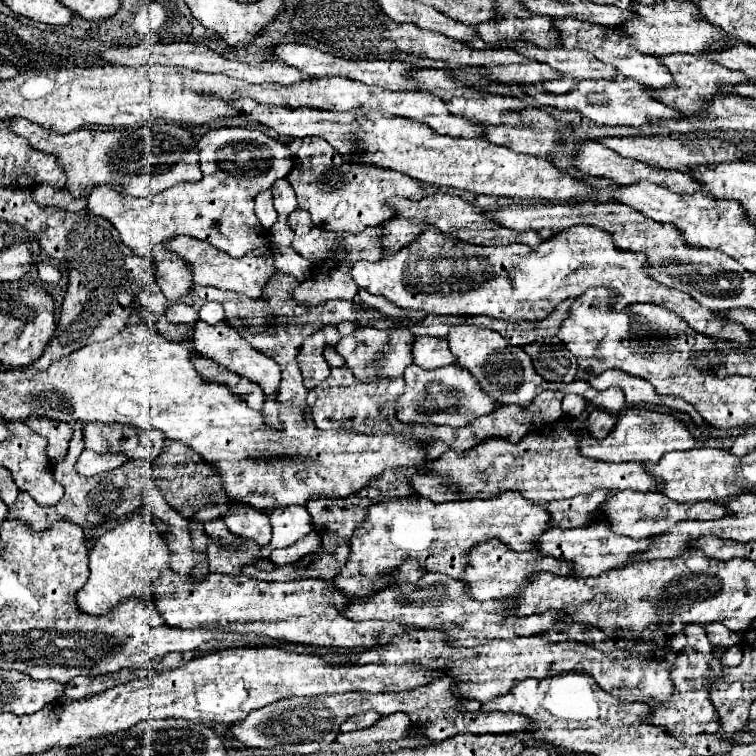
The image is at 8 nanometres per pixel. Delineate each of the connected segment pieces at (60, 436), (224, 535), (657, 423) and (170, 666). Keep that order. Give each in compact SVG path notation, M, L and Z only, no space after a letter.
M28 418L26 424L36 434L48 438L46 456L48 456L48 460L52 464L58 464L66 456L66 452L68 452L68 442L70 442L70 436L72 436L70 424L48 420L48 418Z
M212 520L212 522L206 522L204 524L204 530L206 530L206 534L210 536L210 538L218 538L218 540L222 540L226 546L236 546L240 540L238 540L238 536L234 536L228 528L226 528L226 524L224 524L224 520Z
M628 408L618 416L618 424L608 434L608 440L582 440L582 456L606 462L658 462L666 452L692 450L698 440L692 436L688 426L668 412L652 412L644 408Z
M170 652L170 654L166 654L166 656L162 658L160 668L162 668L162 672L166 672L166 670L174 670L174 668L180 666L180 662L182 662L182 654L178 654L178 652Z

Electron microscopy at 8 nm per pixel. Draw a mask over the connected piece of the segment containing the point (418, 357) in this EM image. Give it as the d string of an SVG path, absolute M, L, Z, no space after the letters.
M416 336L412 344L412 356L414 364L426 370L454 364L454 356L448 348L448 342L434 336Z

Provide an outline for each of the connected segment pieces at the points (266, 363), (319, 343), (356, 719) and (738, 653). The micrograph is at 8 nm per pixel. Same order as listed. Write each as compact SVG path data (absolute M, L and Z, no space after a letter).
M200 320L200 322L194 326L194 336L192 336L190 344L192 344L192 348L194 348L196 352L202 352L202 356L206 356L206 358L210 358L210 360L214 360L214 362L218 362L218 364L226 364L226 368L230 368L232 372L238 372L240 376L246 376L248 380L260 384L262 390L266 392L268 402L265 404L264 410L262 410L264 420L266 420L266 424L268 424L270 428L280 428L279 407L273 398L274 392L279 389L280 368L278 368L278 364L276 364L274 360L270 360L268 356L264 356L262 352L258 352L256 348L252 348L252 346L236 332L236 328L232 328L232 326L224 324L224 322L222 322L222 324L216 324L216 326L210 326L210 324L206 324L206 322Z
M314 332L306 340L306 344L302 344L302 348L298 352L298 366L300 366L300 372L304 376L306 388L314 388L322 380L326 380L326 376L330 376L330 366L322 356L324 346L326 346L324 336L320 332Z
M362 712L362 714L356 714L356 716L348 718L348 720L340 726L340 732L350 732L350 730L358 730L358 728L372 726L378 718L380 718L378 712Z
M732 646L722 654L722 664L728 667L735 667L742 660L742 646Z

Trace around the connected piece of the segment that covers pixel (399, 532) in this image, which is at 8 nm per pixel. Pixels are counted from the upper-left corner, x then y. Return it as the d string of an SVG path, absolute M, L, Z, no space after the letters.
M504 492L488 500L444 504L434 504L422 496L378 502L370 506L364 524L354 530L350 540L350 560L334 582L344 594L366 596L370 590L384 588L386 582L382 576L398 568L404 558L416 558L428 572L442 572L450 578L462 580L466 556L474 544L500 538L516 552L538 550L538 538L548 528L550 518L546 508L532 500L524 500L524 496L518 496L516 492Z

